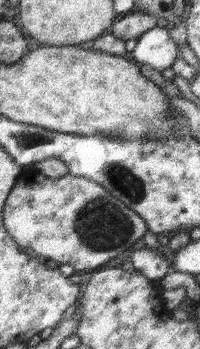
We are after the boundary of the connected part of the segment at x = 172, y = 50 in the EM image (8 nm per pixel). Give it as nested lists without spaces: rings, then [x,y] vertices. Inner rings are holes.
[[[155,25],[138,38],[133,49],[133,60],[160,70],[171,68],[180,56],[180,48],[169,35],[166,27]]]

